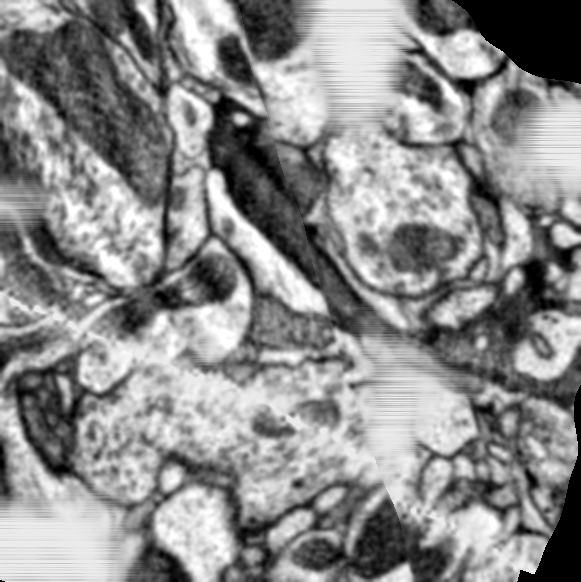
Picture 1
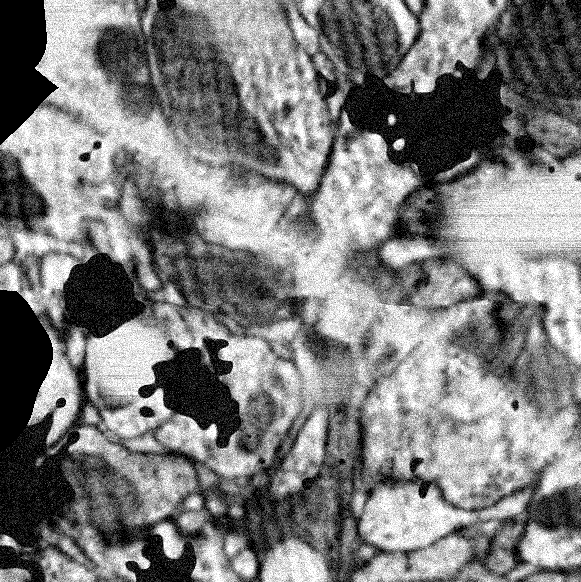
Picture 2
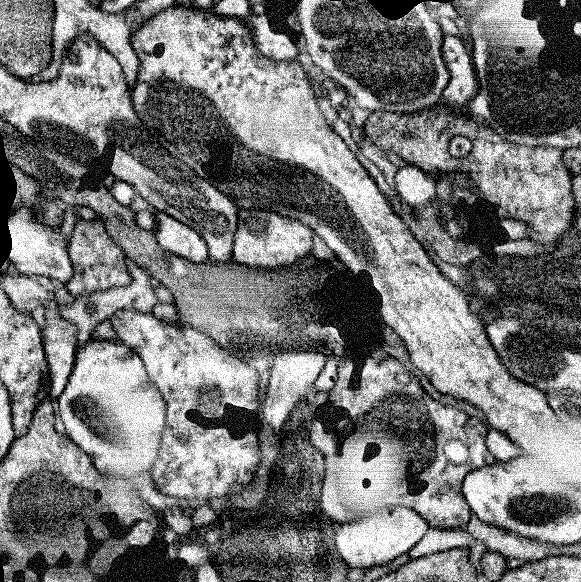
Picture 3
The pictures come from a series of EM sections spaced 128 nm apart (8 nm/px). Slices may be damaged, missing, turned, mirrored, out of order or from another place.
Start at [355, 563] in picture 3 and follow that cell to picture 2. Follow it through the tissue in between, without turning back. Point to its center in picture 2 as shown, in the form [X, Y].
[402, 517]

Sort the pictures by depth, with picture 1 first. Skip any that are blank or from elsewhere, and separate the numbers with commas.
1, 2, 3

